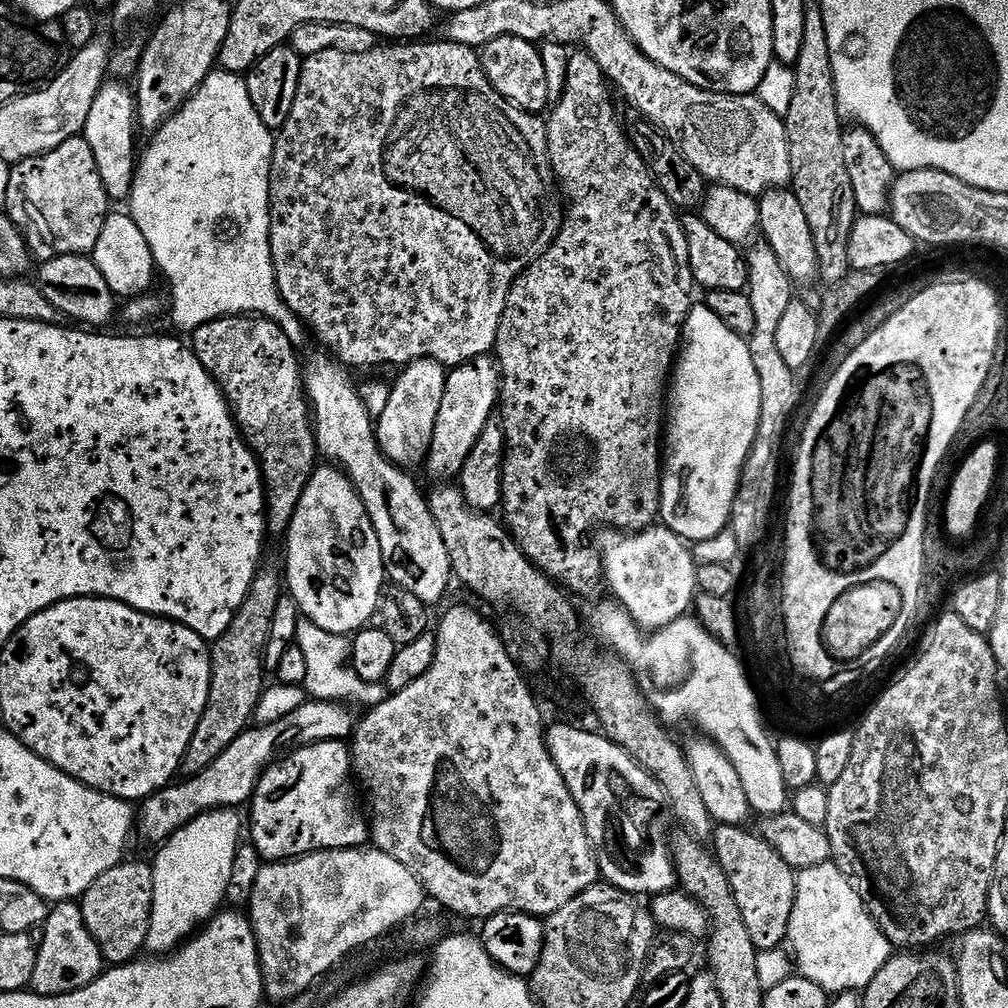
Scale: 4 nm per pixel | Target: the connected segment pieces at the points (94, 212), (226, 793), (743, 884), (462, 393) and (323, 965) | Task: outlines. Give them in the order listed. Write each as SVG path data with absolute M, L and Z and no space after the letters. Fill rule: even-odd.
M83 135L72 136L62 146L15 165L10 174L6 211L23 232L37 261L92 253L110 214L110 201L94 150L90 150Z
M308 698L302 706L298 706L298 710L282 718L245 728L243 734L234 738L234 742L230 742L230 746L226 746L224 753L206 770L173 782L143 801L141 808L144 809L138 812L139 831L141 828L148 840L163 842L203 812L213 812L215 808L236 810L241 807L239 804L247 805L250 794L256 791L260 775L277 759L276 751L284 754L295 748L305 748L308 744L327 740L347 741L353 735L358 720L352 717L351 710L346 707L334 700Z
M722 824L715 829L710 844L715 860L719 862L737 900L742 920L749 931L753 946L761 951L780 948L788 939L790 914L796 897L797 869L791 868L766 842L763 835L747 832L749 829L734 824Z
M492 354L475 356L464 364L455 365L447 373L447 378L448 381L442 394L442 410L438 410L434 438L431 439L431 449L428 451L428 459L424 463L429 474L438 478L437 480L452 480L459 477L460 472L464 469L466 458L470 456L470 452L474 448L474 443L478 442L478 434L482 434L486 422L493 419L500 403L500 389L502 387L500 361Z
M365 846L363 848L325 848L322 852L307 852L305 856L297 856L290 860L279 862L268 862L263 865L264 869L256 876L256 881L252 884L252 905L246 908L247 915L252 921L252 929L256 932L256 945L260 955L260 969L264 975L264 991L269 997L273 996L277 1002L291 1000L294 993L299 994L309 991L313 987L319 976L324 976L339 960L344 960L355 948L360 948L363 944L375 945L381 936L387 936L402 924L408 923L421 911L420 908L426 901L424 885L417 878L416 873L408 868L398 858L390 858L382 850L375 846Z

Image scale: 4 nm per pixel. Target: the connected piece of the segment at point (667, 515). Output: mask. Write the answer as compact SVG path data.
M696 302L688 309L688 317L684 323L682 333L682 347L674 360L674 367L670 373L670 387L666 392L666 443L662 448L662 475L660 477L660 514L659 519L663 527L668 528L674 534L678 534L681 540L712 540L720 531L729 527L731 510L734 506L735 494L739 488L740 473L751 452L753 442L757 438L758 421L762 414L762 386L758 383L758 370L754 367L754 358L750 358L750 346L745 337L739 336L722 318L710 310L707 303Z

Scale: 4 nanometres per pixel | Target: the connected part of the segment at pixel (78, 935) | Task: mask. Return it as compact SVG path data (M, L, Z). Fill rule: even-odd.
M57 903L43 922L43 930L44 937L39 937L38 940L34 978L30 985L31 991L36 995L65 996L94 982L105 971L104 955L100 952L98 941L91 936L79 903Z

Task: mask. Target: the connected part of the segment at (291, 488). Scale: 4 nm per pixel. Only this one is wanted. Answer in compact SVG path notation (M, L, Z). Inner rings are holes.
M255 314L219 316L191 333L190 347L228 397L234 419L245 437L252 438L255 432L276 428L276 440L280 445L268 444L264 456L262 452L266 492L276 500L276 508L284 508L284 504L292 508L292 500L300 500L300 493L308 485L307 475L302 474L296 480L295 474L288 472L288 468L300 460L300 452L292 444L303 438L300 419L310 412L302 383L302 360L300 364L292 337L273 320Z

